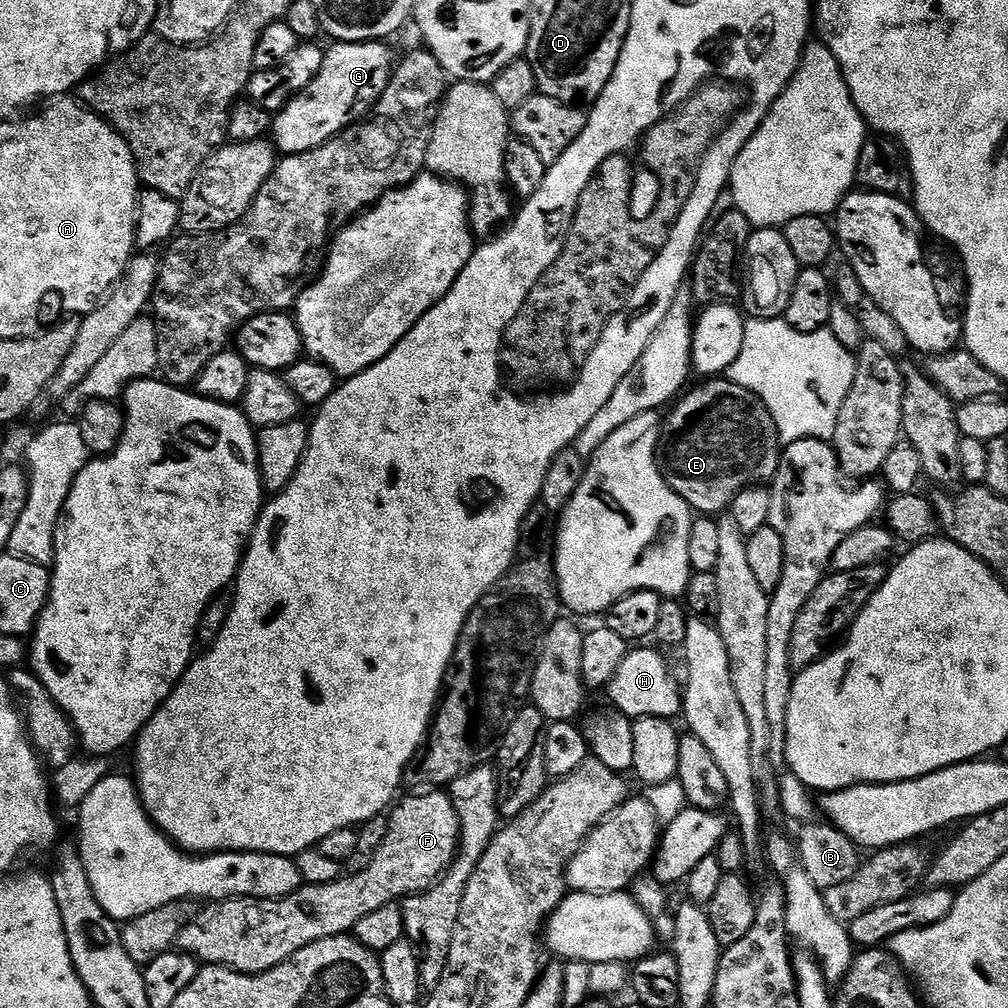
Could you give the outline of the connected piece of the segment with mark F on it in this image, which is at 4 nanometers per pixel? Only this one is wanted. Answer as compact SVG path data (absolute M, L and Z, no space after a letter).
M424 791L428 792L422 793L421 796L408 796L404 801L401 799L391 809L386 842L382 842L378 854L374 854L366 870L341 875L339 880L329 884L302 886L283 900L259 900L249 896L238 896L209 903L201 907L180 932L179 951L190 954L204 966L217 964L249 974L265 972L286 962L298 950L310 946L310 942L351 933L358 921L366 918L366 914L371 914L373 910L379 910L387 904L395 904L401 898L417 892L425 892L444 875L444 869L452 865L456 850L460 847L460 823L447 791Z

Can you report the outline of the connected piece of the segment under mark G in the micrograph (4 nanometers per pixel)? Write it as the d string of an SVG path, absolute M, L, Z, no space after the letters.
M367 40L361 44L346 44L336 42L325 51L322 70L303 88L297 96L292 97L279 112L275 113L270 129L270 140L277 153L293 156L306 150L314 150L322 146L332 136L339 136L343 128L347 128L357 118L363 118L371 112L373 106L382 98L386 86L392 80L394 59L388 53L388 44Z

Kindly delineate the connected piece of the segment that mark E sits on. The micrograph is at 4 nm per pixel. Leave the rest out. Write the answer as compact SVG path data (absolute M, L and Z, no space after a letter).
M708 378L697 388L689 387L667 409L660 429L660 442L656 446L656 463L664 481L670 485L696 514L727 513L734 498L742 490L767 485L778 470L782 441L774 418L766 406L750 390L735 384L731 378Z

